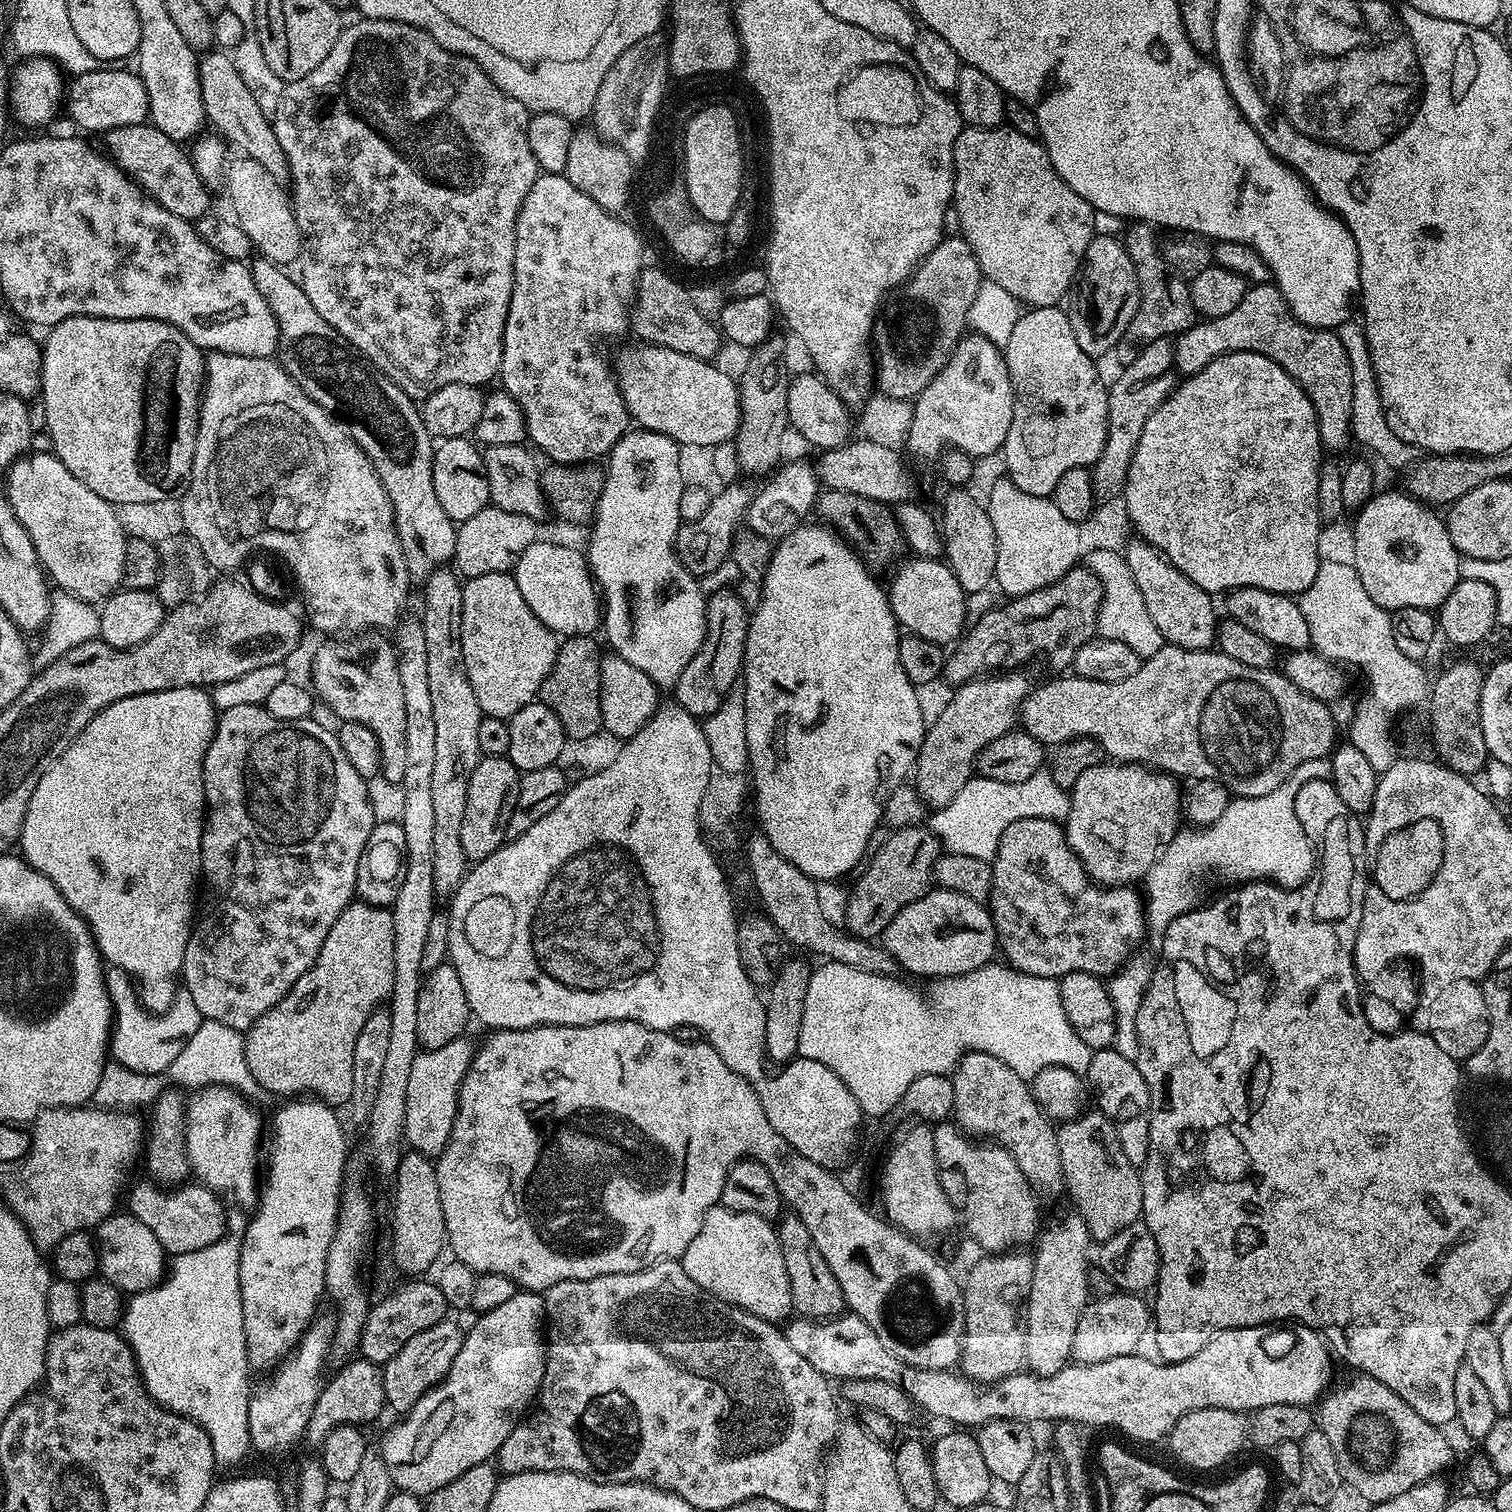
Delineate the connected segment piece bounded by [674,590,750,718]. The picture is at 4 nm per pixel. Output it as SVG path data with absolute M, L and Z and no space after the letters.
M713 591L706 600L706 634L698 654L690 658L686 670L676 679L675 703L685 708L691 716L705 718L714 714L723 704L728 692L738 683L744 667L746 634L750 619L750 608L736 592Z

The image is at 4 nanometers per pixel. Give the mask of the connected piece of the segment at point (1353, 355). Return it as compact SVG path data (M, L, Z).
M1351 319L1347 320L1345 324L1338 325L1334 331L1338 342L1342 342L1342 346L1346 346L1346 358L1350 358L1350 378L1354 386L1352 440L1355 443L1365 444L1382 463L1389 464L1392 468L1405 467L1404 469L1407 469L1417 459L1418 452L1413 445L1398 438L1398 434L1394 434L1394 430L1390 430L1390 426L1386 422L1386 414L1380 401L1380 391L1376 385L1376 375L1370 362L1370 352L1363 327L1355 319Z

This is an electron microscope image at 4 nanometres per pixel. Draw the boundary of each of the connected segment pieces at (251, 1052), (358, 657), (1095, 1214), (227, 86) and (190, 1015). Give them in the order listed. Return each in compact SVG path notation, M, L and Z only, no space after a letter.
M363 902L348 904L346 910L342 910L342 914L338 914L338 922L334 922L334 926L330 926L330 934L326 934L326 942L322 942L322 950L318 954L314 966L310 966L310 970L306 970L306 974L302 974L302 978L298 978L298 982L294 982L294 986L282 998L282 1002L270 1006L270 1010L266 1010L266 1014L262 1014L262 1018L258 1018L258 1022L254 1022L254 1026L250 1026L244 1033L246 1066L250 1066L250 1074L254 1074L257 1085L261 1089L265 1088L266 1091L273 1092L276 1096L284 1096L280 1098L288 1098L293 1094L311 1094L315 1099L323 1100L326 1104L347 1105L352 1099L354 1090L354 1042L358 1042L358 1033L362 1031L362 1026L366 1026L366 1022L376 1011L378 1005L391 997L393 986L394 918L391 911L388 908L379 908Z
M356 634L351 638L332 638L316 652L312 660L312 684L315 695L328 703L328 708L341 721L362 722L370 726L380 747L380 776L396 786L403 785L406 774L406 705L402 699L402 682L398 679L396 649L380 634Z
M1085 1110L1072 1120L1063 1121L1056 1137L1067 1195L1072 1195L1075 1211L1086 1222L1093 1241L1114 1238L1118 1230L1137 1223L1142 1216L1142 1182L1138 1169L1122 1150L1114 1122L1098 1110Z
M208 50L199 57L198 82L202 90L202 106L204 107L204 119L209 125L213 124L215 131L225 141L237 148L237 153L243 154L254 162L262 162L262 166L269 172L274 182L287 185L288 163L286 154L278 142L278 134L274 134L270 117L262 112L260 106L250 94L242 77L238 74L231 55L224 50Z
M109 967L106 972L106 983L108 997L112 999L114 1013L114 1023L110 1037L111 1059L113 1061L116 1059L125 1073L137 1071L138 1074L158 1074L159 1071L173 1063L174 1058L178 1058L178 1054L182 1054L182 1046L186 1046L186 1042L190 1042L194 1030L198 1030L202 1017L198 1006L194 1006L194 998L190 998L190 994L186 991L177 991L176 997L172 999L172 1004L166 1011L153 1014L147 1012L144 1005L140 1003L137 985L129 973L122 971L121 968Z

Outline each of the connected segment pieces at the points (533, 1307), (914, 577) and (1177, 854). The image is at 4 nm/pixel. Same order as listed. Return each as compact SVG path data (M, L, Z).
M518 1290L514 1298L502 1302L502 1306L494 1306L494 1310L477 1315L475 1319L476 1325L465 1331L462 1350L458 1350L458 1358L454 1358L444 1379L425 1396L418 1398L415 1406L403 1413L401 1420L404 1421L394 1425L380 1440L380 1457L391 1471L393 1485L401 1492L426 1498L442 1486L454 1482L454 1478L470 1470L470 1466L489 1463L540 1395L546 1355L543 1295Z
M908 558L892 574L892 585L889 583L886 588L888 601L897 625L905 633L921 636L941 646L961 639L966 628L966 593L943 559Z
M1327 759L1302 762L1302 766L1298 766L1298 770L1294 770L1294 774L1290 774L1290 778L1286 778L1286 782L1278 786L1278 790L1270 790L1270 794L1261 796L1229 799L1226 810L1222 810L1222 818L1218 818L1213 824L1188 830L1192 832L1187 832L1187 830L1177 832L1168 849L1160 855L1158 862L1154 862L1154 866L1142 881L1148 932L1156 935L1156 938L1163 937L1170 922L1174 922L1174 918L1197 907L1196 883L1199 882L1200 875L1210 871L1211 868L1217 868L1226 879L1232 880L1228 882L1266 880L1280 885L1281 888L1298 888L1307 880L1312 879L1314 869L1318 864L1317 853L1314 851L1314 845L1308 840L1307 834L1303 832L1302 823L1298 822L1298 817L1294 812L1294 800L1304 783L1312 779L1327 780L1331 775L1332 766Z

